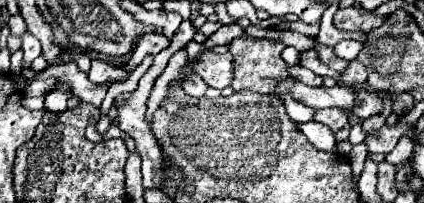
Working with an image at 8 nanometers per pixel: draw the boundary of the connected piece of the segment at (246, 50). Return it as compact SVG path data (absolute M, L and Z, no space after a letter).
M249 35L231 41L229 51L235 61L235 91L251 89L257 93L273 93L277 81L287 77L285 61L281 59L283 43L271 39L255 39Z

